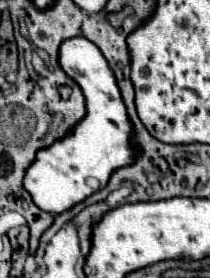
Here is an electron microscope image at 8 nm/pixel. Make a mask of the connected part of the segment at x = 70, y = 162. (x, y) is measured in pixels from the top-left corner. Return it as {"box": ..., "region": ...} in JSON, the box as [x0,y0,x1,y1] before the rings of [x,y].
{"box":[24,37,134,213],"region":[[[72,37],[62,41],[58,49],[58,63],[64,73],[78,83],[86,99],[86,115],[50,147],[38,149],[36,159],[24,175],[24,189],[32,201],[48,213],[62,213],[72,205],[84,201],[94,191],[102,189],[112,171],[134,161],[130,147],[132,125],[122,105],[114,73],[100,49],[84,37]]]}

